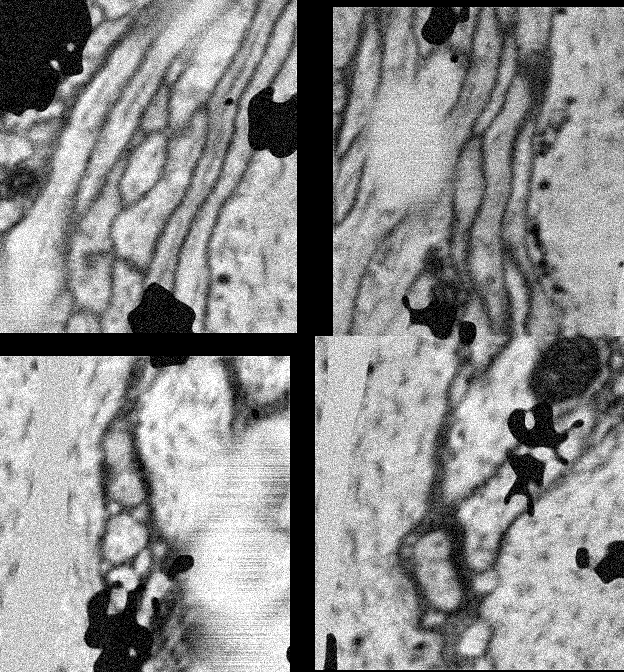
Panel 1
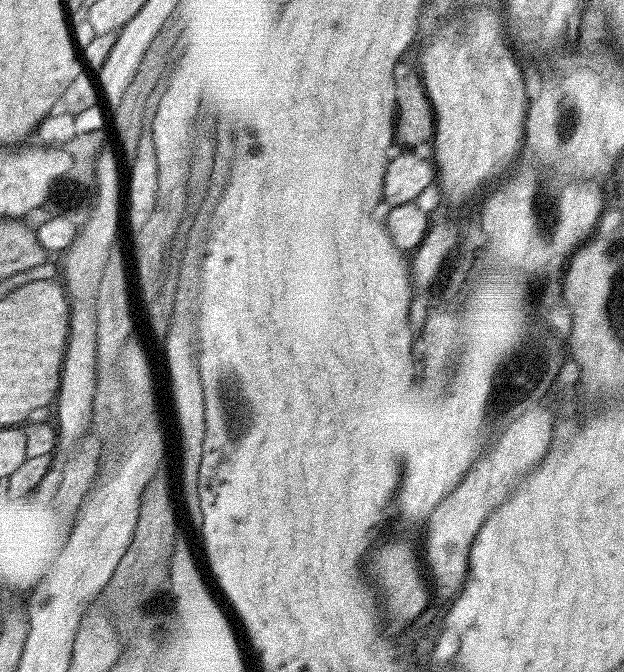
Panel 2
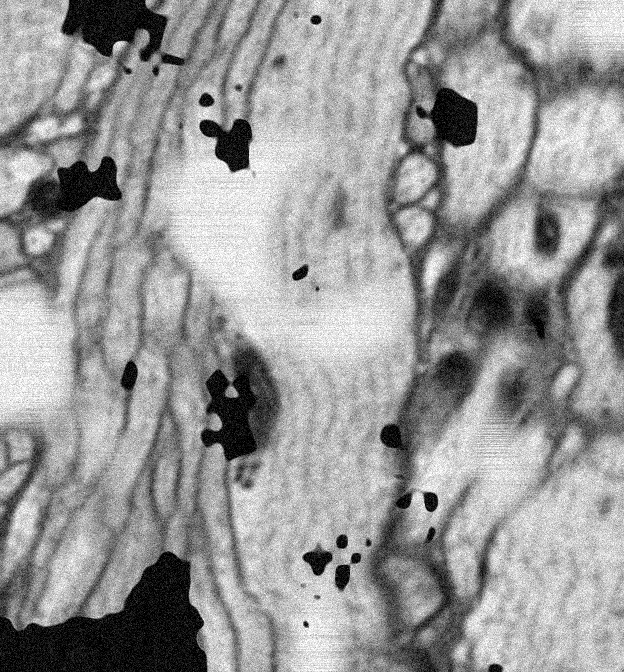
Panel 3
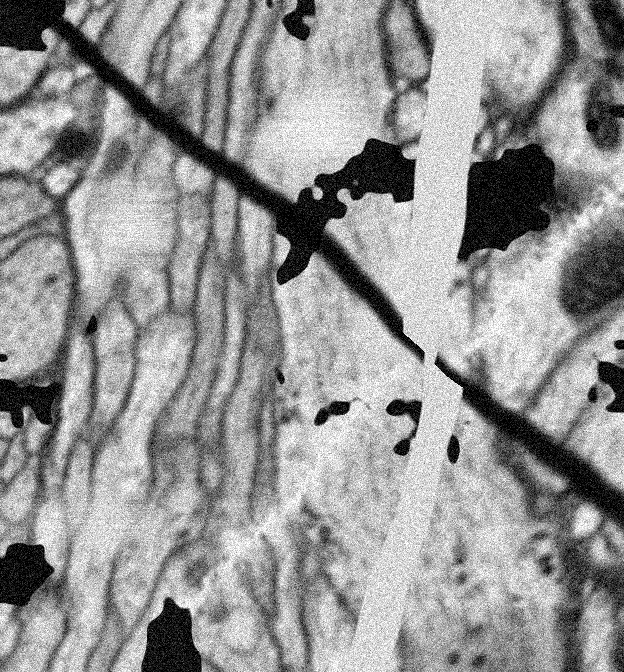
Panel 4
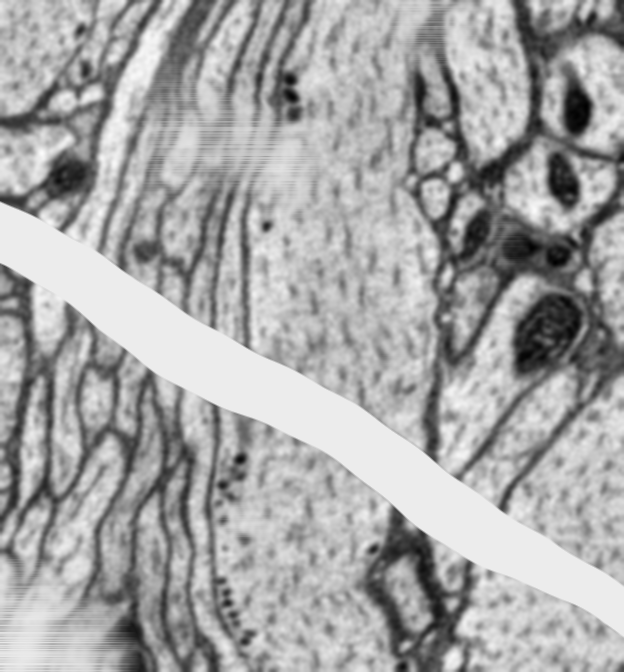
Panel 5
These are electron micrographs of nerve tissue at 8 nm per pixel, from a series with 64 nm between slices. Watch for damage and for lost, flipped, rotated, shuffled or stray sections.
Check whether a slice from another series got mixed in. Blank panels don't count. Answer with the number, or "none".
none

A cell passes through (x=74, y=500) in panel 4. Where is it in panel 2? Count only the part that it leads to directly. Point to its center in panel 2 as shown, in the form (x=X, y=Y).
(x=81, y=470)

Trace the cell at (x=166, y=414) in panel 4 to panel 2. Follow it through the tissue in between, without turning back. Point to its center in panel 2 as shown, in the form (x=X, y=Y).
(x=136, y=593)

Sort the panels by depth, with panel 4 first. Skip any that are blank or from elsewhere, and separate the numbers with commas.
4, 1, 5, 2, 3

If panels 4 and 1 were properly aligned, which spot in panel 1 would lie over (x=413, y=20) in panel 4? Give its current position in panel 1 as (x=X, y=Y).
(x=131, y=446)

